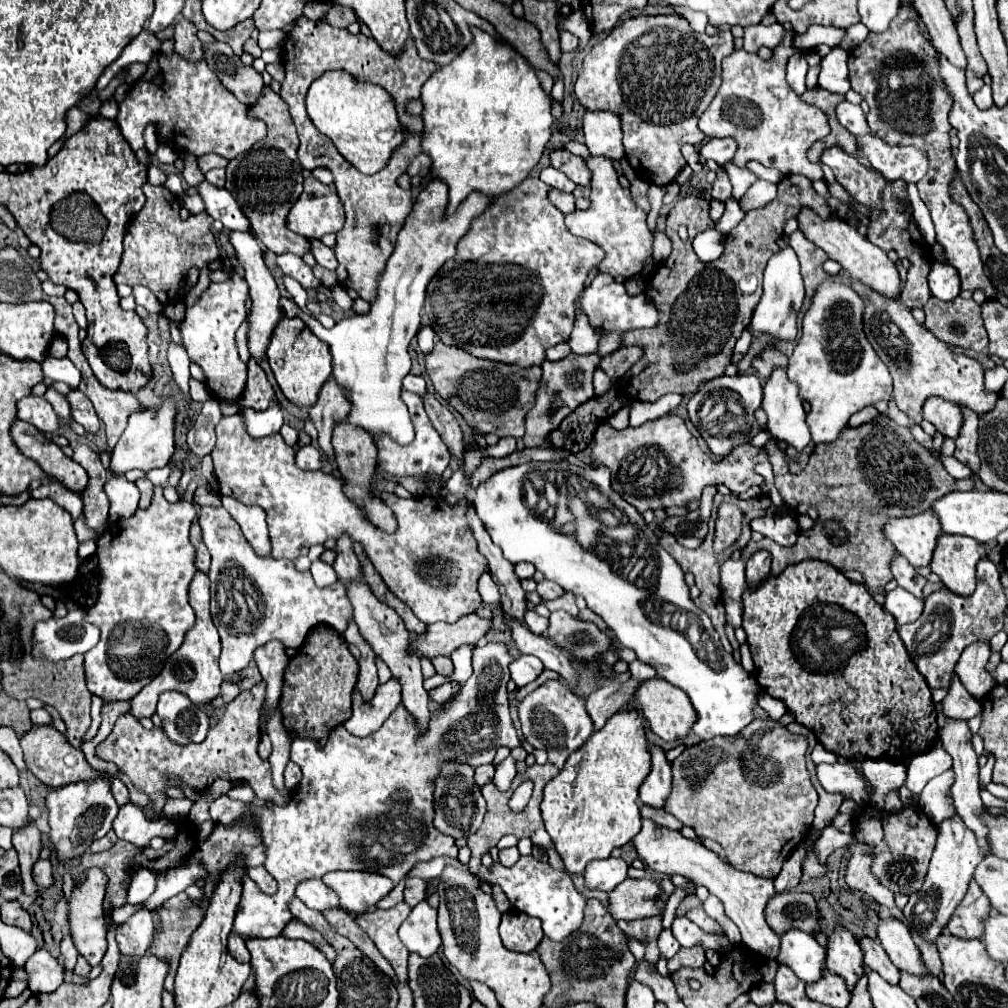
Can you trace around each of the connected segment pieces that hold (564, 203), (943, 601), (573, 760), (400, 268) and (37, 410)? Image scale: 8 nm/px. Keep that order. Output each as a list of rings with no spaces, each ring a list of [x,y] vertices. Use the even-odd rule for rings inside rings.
[[[558,189],[550,191],[550,201],[562,211],[562,213],[572,213],[576,209],[576,199],[572,193],[562,193]]]
[[[990,559],[978,561],[978,585],[970,597],[958,597],[948,589],[940,589],[924,599],[924,613],[918,621],[902,625],[898,629],[900,639],[904,641],[908,655],[916,663],[918,671],[926,677],[930,689],[946,687],[954,673],[954,665],[962,649],[974,643],[978,637],[990,637],[1002,629],[1002,619],[1006,613],[1006,597],[1000,585],[998,567]]]
[[[620,711],[590,739],[582,749],[574,751],[566,761],[564,769],[544,787],[542,819],[548,835],[564,863],[568,875],[582,875],[592,859],[610,857],[612,849],[622,847],[640,831],[640,809],[638,809],[638,785],[644,781],[650,769],[648,741],[644,737],[644,719],[636,711]]]
[[[432,181],[418,195],[412,213],[406,217],[398,233],[394,251],[378,277],[376,299],[370,301],[370,311],[344,317],[332,329],[322,327],[310,315],[300,317],[314,331],[314,335],[330,347],[334,379],[344,389],[344,395],[352,405],[346,421],[368,431],[372,439],[388,435],[398,445],[408,445],[414,439],[410,413],[400,395],[402,379],[410,373],[408,345],[418,333],[422,321],[420,317],[426,287],[438,269],[454,257],[456,243],[470,227],[472,217],[484,213],[488,205],[490,201],[486,201],[486,197],[472,193],[466,201],[462,201],[454,217],[446,217],[446,221],[442,221],[442,209],[446,207],[446,185],[442,185],[442,181]]]
[[[34,395],[22,397],[18,401],[18,419],[28,421],[30,425],[44,431],[46,435],[52,435],[60,429],[58,415],[54,413],[52,405],[44,397],[34,397]]]

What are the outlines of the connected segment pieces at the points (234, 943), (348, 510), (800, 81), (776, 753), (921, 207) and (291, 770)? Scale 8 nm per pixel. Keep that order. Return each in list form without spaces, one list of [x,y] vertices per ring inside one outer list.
[[[232,933],[232,935],[228,937],[228,951],[230,951],[230,955],[232,955],[238,963],[248,963],[248,961],[250,961],[250,953],[248,953],[248,949],[246,949],[246,943],[244,943],[244,939],[242,939],[240,935],[236,935],[236,933]]]
[[[238,415],[222,417],[222,421],[216,425],[216,445],[210,453],[214,463],[214,473],[218,479],[218,493],[220,495],[232,495],[234,499],[246,503],[246,505],[258,505],[268,515],[268,529],[270,529],[270,541],[272,541],[272,557],[274,559],[290,559],[294,561],[300,555],[308,555],[308,549],[312,545],[324,543],[330,537],[338,537],[340,533],[348,533],[352,539],[360,541],[364,545],[364,553],[374,563],[376,571],[384,579],[384,583],[390,587],[390,591],[404,601],[412,613],[422,623],[454,623],[462,615],[474,613],[474,609],[482,603],[476,583],[478,577],[486,569],[486,559],[478,553],[476,541],[466,525],[464,509],[466,499],[458,501],[456,505],[448,505],[442,497],[418,497],[418,499],[400,499],[396,495],[386,495],[376,491],[388,507],[394,511],[398,519],[398,531],[394,535],[386,535],[384,531],[376,529],[372,523],[366,521],[362,511],[342,493],[342,481],[334,475],[326,475],[322,471],[302,471],[294,465],[294,449],[284,443],[282,435],[270,435],[264,439],[252,439],[244,423]]]
[[[794,53],[788,61],[788,83],[790,87],[802,95],[806,91],[806,73],[808,73],[808,63],[802,53]]]
[[[754,719],[738,735],[716,737],[688,747],[670,763],[672,791],[666,797],[664,809],[684,825],[692,827],[698,837],[718,841],[724,847],[726,859],[734,869],[748,871],[764,879],[774,879],[780,873],[788,853],[802,843],[806,829],[810,831],[814,805],[818,803],[818,795],[810,783],[804,763],[806,747],[806,737],[790,735],[778,721],[772,719]]]
[[[907,183],[907,193],[913,206],[913,218],[918,230],[923,235],[925,242],[932,247],[935,244],[934,224],[927,207],[919,196],[915,183]]]
[[[288,763],[286,765],[286,771],[284,771],[284,779],[286,779],[286,789],[296,789],[298,785],[298,779],[302,779],[302,773],[300,773],[300,767],[296,763]]]

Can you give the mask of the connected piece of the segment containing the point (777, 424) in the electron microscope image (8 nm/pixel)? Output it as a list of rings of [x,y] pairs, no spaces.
[[[776,369],[764,385],[762,409],[766,411],[766,431],[772,437],[802,451],[810,443],[806,413],[798,397],[798,387],[788,381],[784,369]]]

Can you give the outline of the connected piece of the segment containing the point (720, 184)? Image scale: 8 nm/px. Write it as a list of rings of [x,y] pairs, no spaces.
[[[708,161],[706,165],[708,165],[710,171],[716,173],[716,181],[714,181],[714,185],[710,187],[710,195],[716,197],[718,201],[726,201],[726,199],[730,197],[730,193],[732,193],[730,181],[728,181],[728,177],[726,177],[726,171],[722,169],[722,165],[718,165],[718,163],[714,163],[714,161]]]

